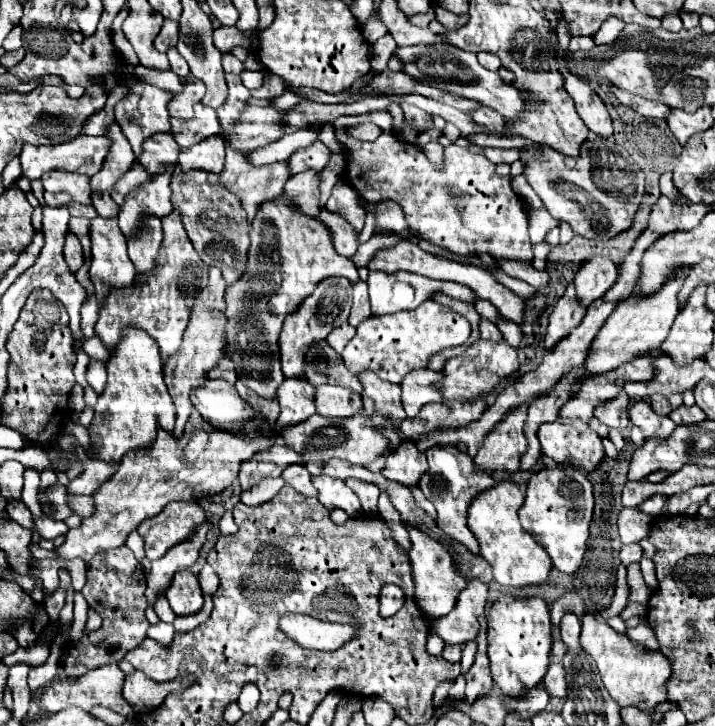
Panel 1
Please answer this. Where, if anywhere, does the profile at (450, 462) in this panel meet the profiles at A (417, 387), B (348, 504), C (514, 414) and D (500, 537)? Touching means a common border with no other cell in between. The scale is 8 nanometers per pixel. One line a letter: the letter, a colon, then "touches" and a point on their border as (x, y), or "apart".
A: apart
B: apart
C: touches (480, 470)
D: touches (466, 516)

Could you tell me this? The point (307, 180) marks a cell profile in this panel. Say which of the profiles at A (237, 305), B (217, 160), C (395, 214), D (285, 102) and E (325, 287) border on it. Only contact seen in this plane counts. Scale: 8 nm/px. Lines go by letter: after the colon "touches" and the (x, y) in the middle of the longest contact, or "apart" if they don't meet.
A: touches (296, 204)
B: apart
C: apart
D: apart
E: apart

